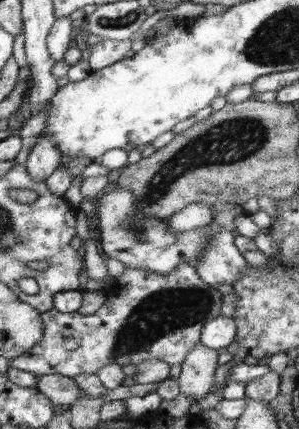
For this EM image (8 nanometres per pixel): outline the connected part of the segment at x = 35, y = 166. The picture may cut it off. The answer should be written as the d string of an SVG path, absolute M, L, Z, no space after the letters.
M45 134L42 139L37 140L24 165L31 178L45 182L57 170L57 165L61 164L61 161L61 152L57 150L55 142Z

